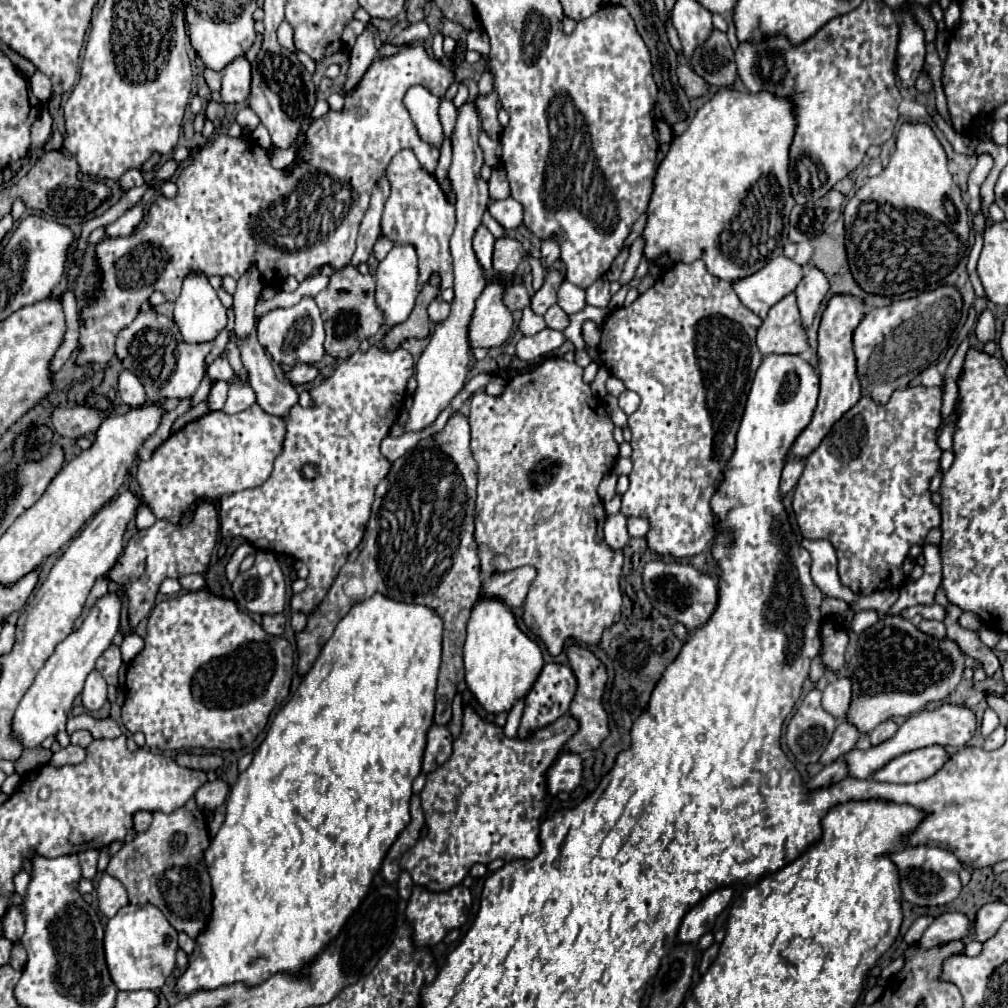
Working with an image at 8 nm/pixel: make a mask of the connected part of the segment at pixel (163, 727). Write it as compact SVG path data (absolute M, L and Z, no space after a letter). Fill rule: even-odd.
M197 590L197 592L183 592L171 600L165 600L157 604L149 616L149 626L147 626L147 636L145 636L145 648L141 654L129 664L127 670L127 690L125 690L125 704L123 704L123 724L127 726L129 732L143 732L147 738L147 746L153 752L163 752L163 750L181 750L181 748L219 748L219 750L241 750L249 746L265 728L271 710L277 706L279 698L287 698L289 686L293 680L293 648L283 636L271 636L267 634L253 618L237 608L233 600L219 598L207 590Z

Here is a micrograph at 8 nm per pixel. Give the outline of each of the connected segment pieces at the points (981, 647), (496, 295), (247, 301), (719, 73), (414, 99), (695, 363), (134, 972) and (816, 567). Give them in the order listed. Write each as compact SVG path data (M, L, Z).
M943 588L937 590L935 602L949 608L949 616L947 616L947 620L945 620L947 636L949 636L951 640L955 640L957 646L959 646L965 654L969 654L969 656L973 656L973 658L979 658L979 660L983 662L983 668L985 668L987 676L993 676L995 670L1001 666L999 660L997 660L997 656L993 654L993 650L991 650L989 646L985 646L985 644L979 640L979 636L977 636L975 632L965 630L965 628L959 626L957 620L959 620L959 616L961 616L961 608L951 606L951 604L947 602L947 598L945 598L945 596L939 596L939 594L945 594L945 590L943 590Z
M487 284L479 296L469 322L471 348L501 346L509 338L513 318L501 300L501 288L501 284Z
M253 262L249 270L237 280L237 290L233 294L233 310L235 310L235 334L247 336L255 326L253 308L259 300L259 294L263 290L261 272L257 270L257 264Z
M713 28L711 36L693 50L689 58L691 68L709 84L723 88L731 86L737 76L733 50L727 42L727 34Z
M421 86L409 88L409 92L405 96L405 106L419 132L419 138L435 148L441 148L443 138L445 138L443 130L441 130L439 114L437 114L439 102L441 102L441 98L433 96L427 88L421 88Z
M703 260L691 264L677 262L663 272L647 292L639 294L631 306L611 312L601 326L603 338L599 352L605 356L609 372L641 398L639 410L629 416L629 428L633 432L633 470L629 474L629 490L623 494L621 512L649 520L651 530L647 542L649 548L661 556L695 556L713 540L715 516L709 500L733 454L747 392L761 364L761 354L755 346L757 326L761 326L761 318L741 304L731 282L711 276Z
M127 904L107 922L105 960L119 990L159 990L175 968L177 950L177 930L153 904Z
M809 540L807 550L813 558L811 576L813 576L813 582L819 586L819 590L825 596L845 600L851 606L851 610L859 612L859 596L851 588L843 586L839 580L837 554L835 554L835 548L831 546L831 542L829 540Z

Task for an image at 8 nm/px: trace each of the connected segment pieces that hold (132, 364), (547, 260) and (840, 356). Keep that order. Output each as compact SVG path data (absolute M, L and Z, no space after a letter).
M153 310L139 312L139 316L125 326L115 340L115 354L123 368L131 370L145 386L149 402L161 402L169 398L189 398L205 376L205 356L211 350L209 344L185 344L171 318L165 318Z
M543 240L541 244L541 266L549 268L559 258L559 248L555 240Z
M835 294L829 298L821 324L819 324L819 336L817 336L817 372L821 380L821 392L819 392L819 404L815 408L811 424L801 432L801 436L795 440L791 448L791 456L807 458L825 438L825 434L831 430L831 426L849 410L853 408L861 398L861 384L857 378L857 360L853 352L853 332L859 326L859 322L865 316L865 302L859 296L849 294Z

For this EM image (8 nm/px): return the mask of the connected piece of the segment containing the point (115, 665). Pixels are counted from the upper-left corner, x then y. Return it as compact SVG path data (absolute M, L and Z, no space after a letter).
M111 644L111 646L101 654L101 658L97 660L97 670L101 672L101 676L105 678L107 684L117 686L117 672L119 672L121 664L123 664L123 660L121 660L119 646Z

